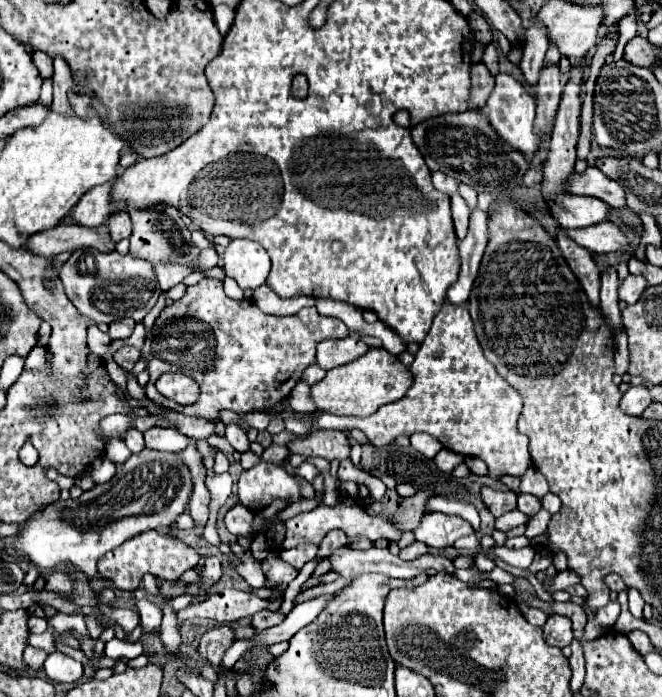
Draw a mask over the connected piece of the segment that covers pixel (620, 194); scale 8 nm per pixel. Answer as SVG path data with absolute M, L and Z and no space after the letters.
M593 166L587 168L583 174L573 174L573 184L569 186L569 192L577 194L577 196L599 198L607 206L617 208L617 210L627 208L623 186Z

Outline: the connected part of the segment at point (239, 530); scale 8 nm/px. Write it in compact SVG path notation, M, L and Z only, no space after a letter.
M235 504L227 514L225 514L225 526L231 534L235 536L247 536L253 532L253 520L255 512L245 508L243 504Z

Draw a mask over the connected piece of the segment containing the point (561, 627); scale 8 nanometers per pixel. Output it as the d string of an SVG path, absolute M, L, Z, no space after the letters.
M553 614L553 616L547 618L547 622L543 626L543 634L545 634L547 644L551 644L551 646L557 646L557 648L569 646L571 638L573 638L571 620L567 616Z

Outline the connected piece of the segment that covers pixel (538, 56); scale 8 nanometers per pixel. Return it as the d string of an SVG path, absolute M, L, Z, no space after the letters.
M533 16L529 20L529 26L525 28L525 40L523 40L523 58L521 58L521 70L529 84L535 86L537 72L541 70L541 64L545 60L545 52L549 48L549 38L545 26Z

